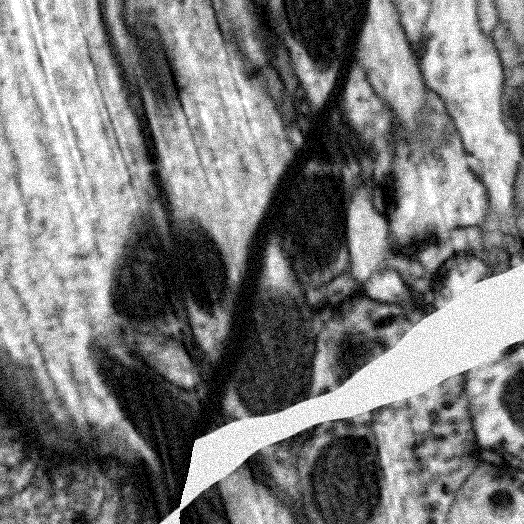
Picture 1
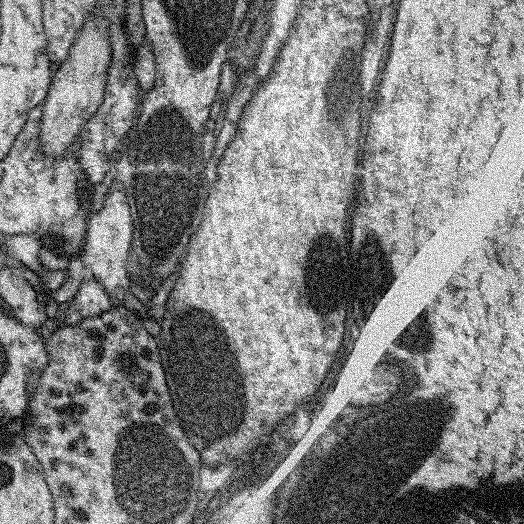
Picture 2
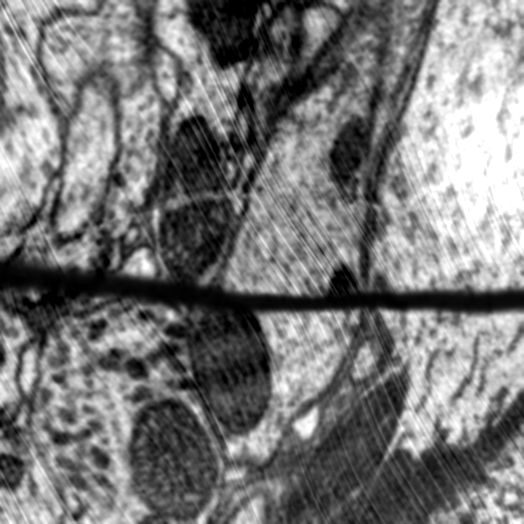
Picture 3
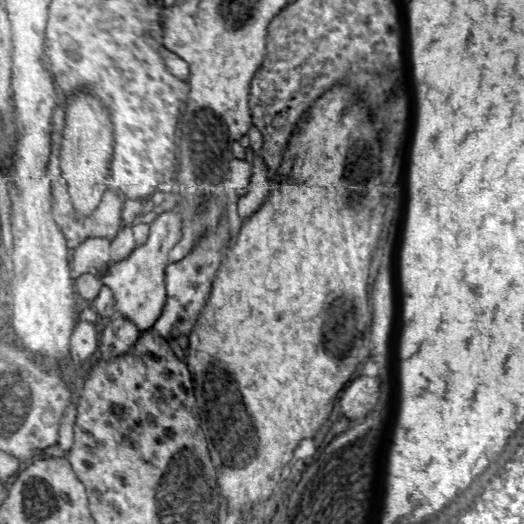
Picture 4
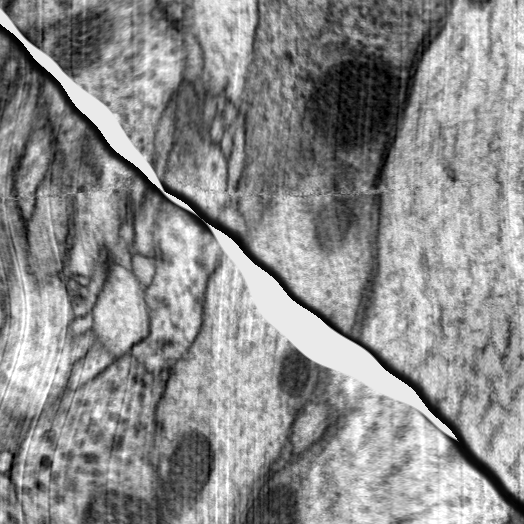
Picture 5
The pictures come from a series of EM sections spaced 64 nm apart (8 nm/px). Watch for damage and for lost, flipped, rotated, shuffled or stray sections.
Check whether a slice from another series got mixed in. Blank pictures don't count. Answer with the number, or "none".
none

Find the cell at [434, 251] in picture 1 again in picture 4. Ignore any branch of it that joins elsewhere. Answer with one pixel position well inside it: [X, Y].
[138, 283]

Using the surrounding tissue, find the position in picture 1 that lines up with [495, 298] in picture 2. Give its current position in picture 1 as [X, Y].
[44, 262]

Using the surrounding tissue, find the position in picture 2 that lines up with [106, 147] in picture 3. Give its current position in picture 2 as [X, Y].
[84, 102]

